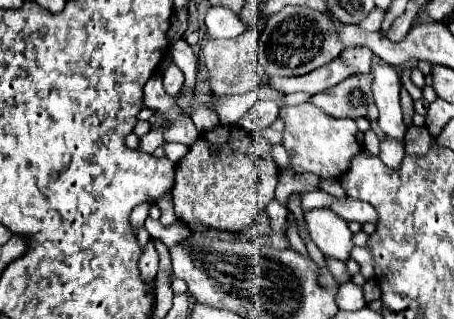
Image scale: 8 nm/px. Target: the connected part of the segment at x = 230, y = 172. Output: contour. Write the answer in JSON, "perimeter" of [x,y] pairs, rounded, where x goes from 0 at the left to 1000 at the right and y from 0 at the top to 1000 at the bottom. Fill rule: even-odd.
{"perimeter":[[[480,395],[441,420],[414,483],[388,520],[383,665],[401,696],[445,696],[476,721],[537,727],[564,683],[564,665],[604,621],[612,577],[612,520],[595,489],[595,445],[524,395]]]}

